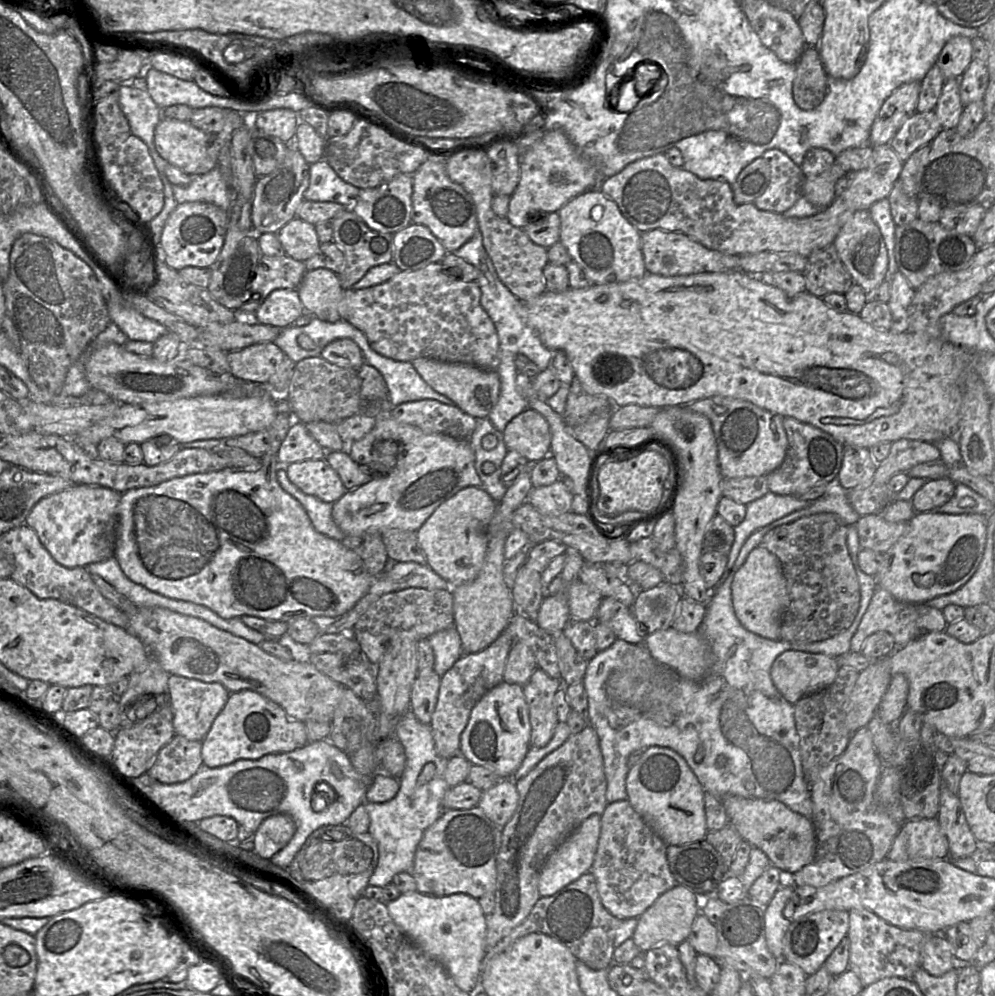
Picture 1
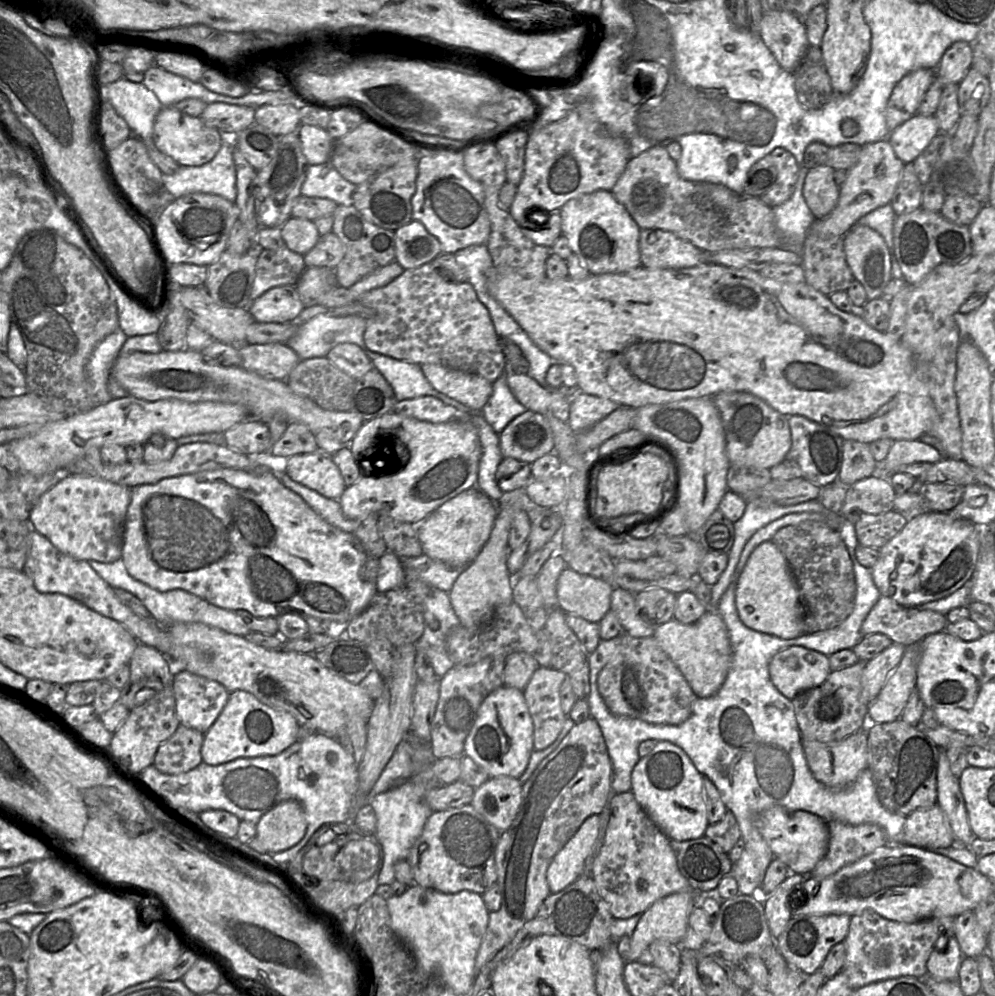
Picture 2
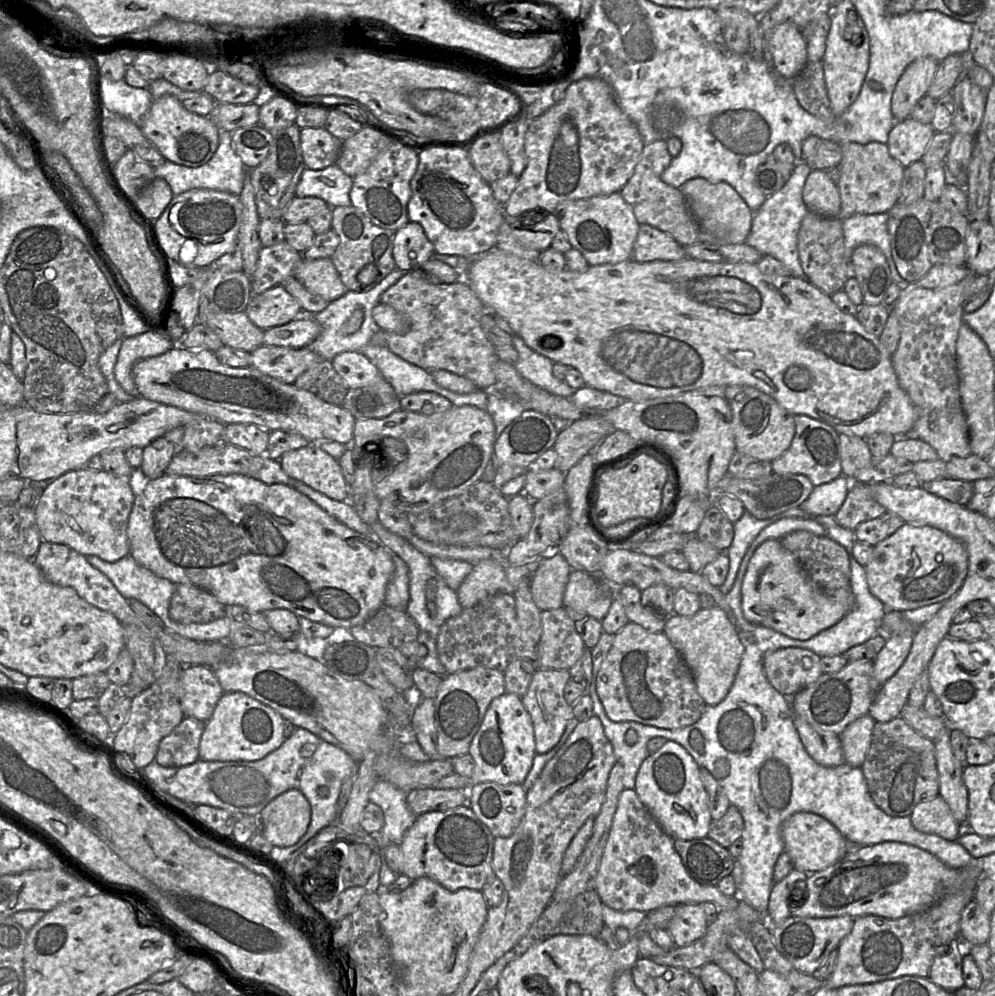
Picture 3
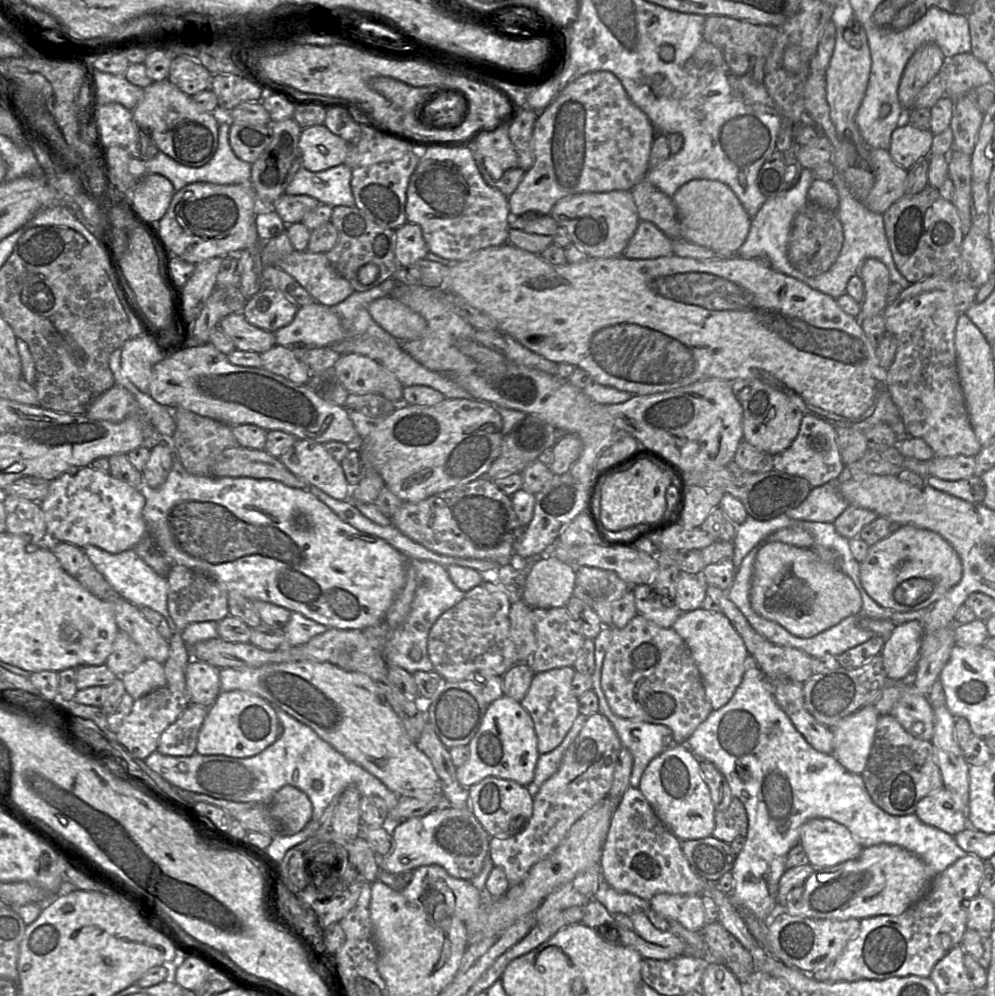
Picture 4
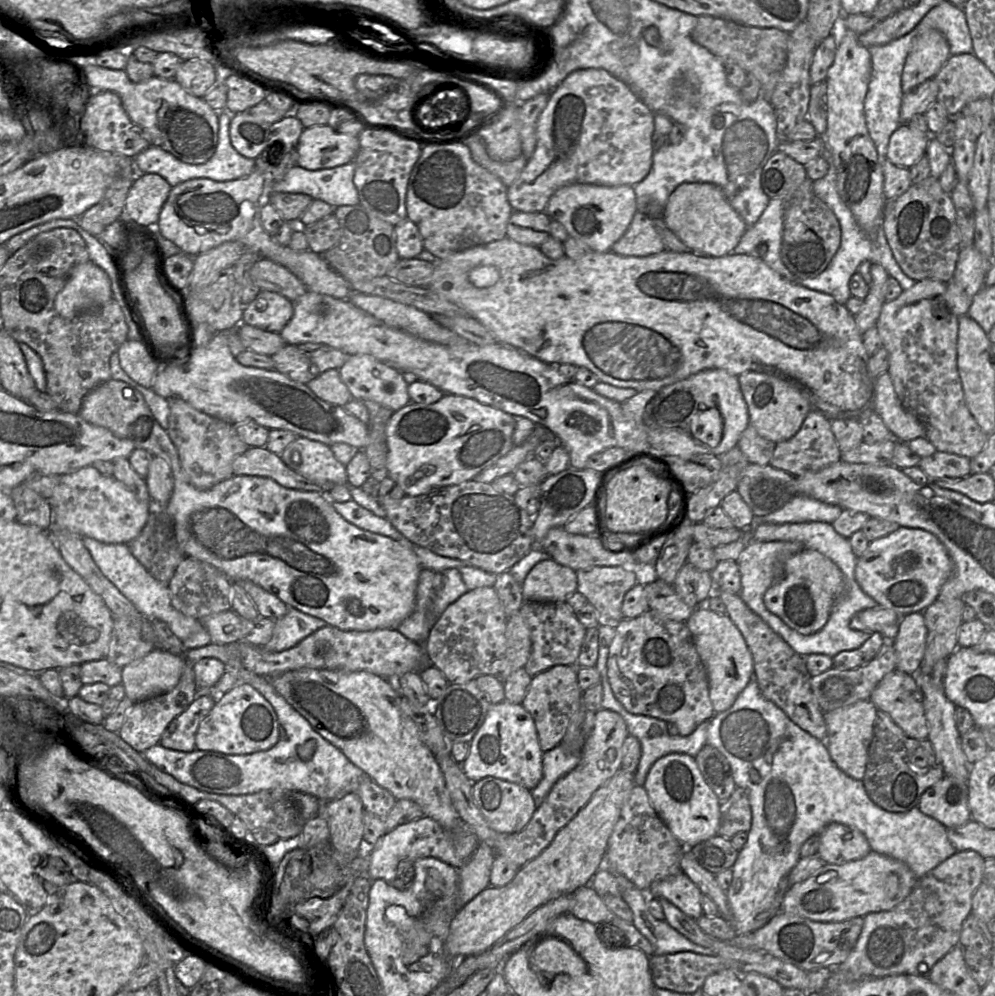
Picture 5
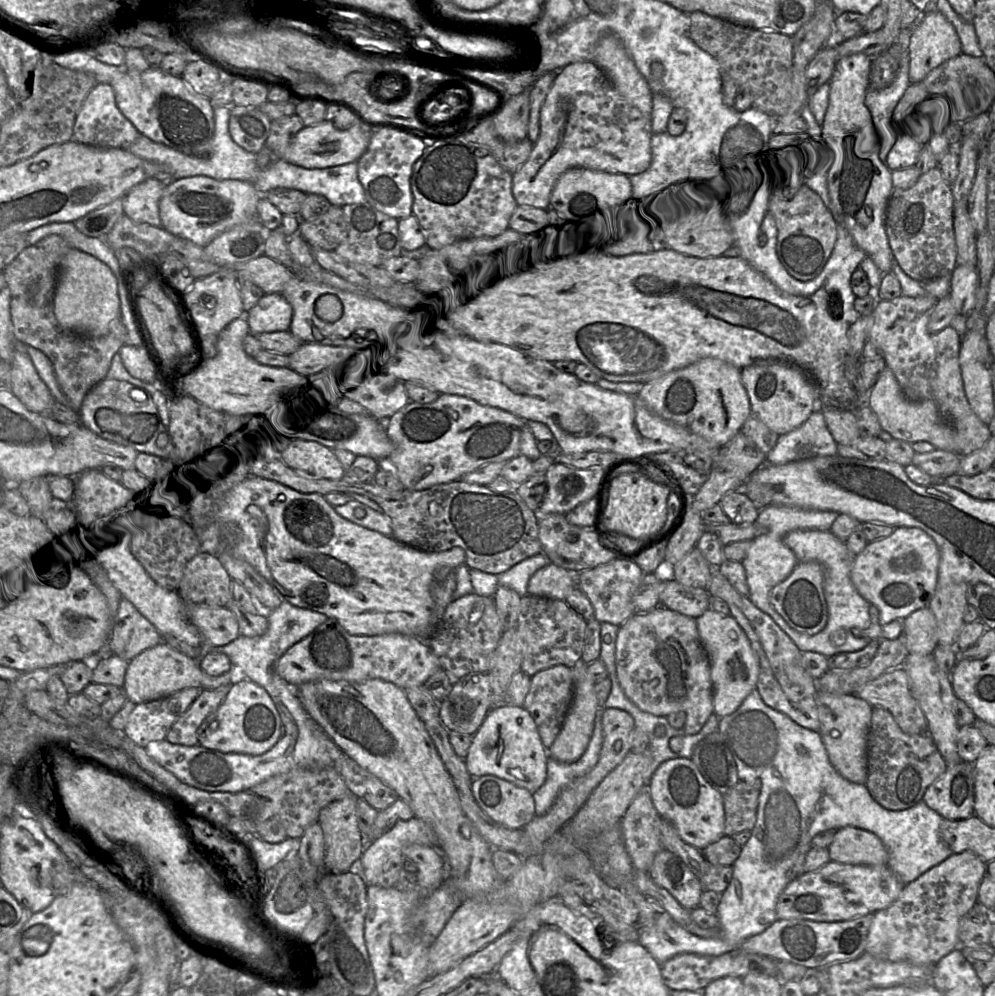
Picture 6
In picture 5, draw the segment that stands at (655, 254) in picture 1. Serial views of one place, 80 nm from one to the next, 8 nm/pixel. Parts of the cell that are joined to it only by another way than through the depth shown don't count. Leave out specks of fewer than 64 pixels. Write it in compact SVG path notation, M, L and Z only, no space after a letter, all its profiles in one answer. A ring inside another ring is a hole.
M637 211L626 232L614 243L610 251L622 256L645 257L665 249L652 218Z

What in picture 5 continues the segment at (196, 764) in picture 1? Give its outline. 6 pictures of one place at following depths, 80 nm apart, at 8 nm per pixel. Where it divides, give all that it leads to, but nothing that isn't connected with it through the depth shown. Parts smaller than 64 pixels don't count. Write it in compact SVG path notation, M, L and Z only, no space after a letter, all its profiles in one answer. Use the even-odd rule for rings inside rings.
M200 692L189 707L168 725L162 734L160 745L182 752L195 750L199 724L210 713L215 701L215 694Z

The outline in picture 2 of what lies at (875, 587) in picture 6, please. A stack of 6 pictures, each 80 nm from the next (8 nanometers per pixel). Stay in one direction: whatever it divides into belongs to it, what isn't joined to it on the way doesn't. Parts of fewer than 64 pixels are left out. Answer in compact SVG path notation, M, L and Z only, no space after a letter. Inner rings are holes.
M920 512L910 516L903 529L882 546L879 553L877 562L871 568L871 574L881 595L906 607L920 606L949 596L972 577L979 553L978 527L951 513Z

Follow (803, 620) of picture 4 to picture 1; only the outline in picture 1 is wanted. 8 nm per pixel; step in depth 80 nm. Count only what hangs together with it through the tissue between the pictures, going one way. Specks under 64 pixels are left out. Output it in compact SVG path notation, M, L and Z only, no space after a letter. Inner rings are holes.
M761 546L754 548L735 573L731 591L734 613L740 624L760 637L780 640L781 617L789 605L789 595L779 559Z

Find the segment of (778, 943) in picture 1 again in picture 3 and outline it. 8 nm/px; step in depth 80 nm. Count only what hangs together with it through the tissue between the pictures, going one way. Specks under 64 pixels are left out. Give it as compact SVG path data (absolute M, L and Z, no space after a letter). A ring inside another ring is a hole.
M793 869L785 878L772 887L766 917L772 926L779 925L786 918L791 916L790 904L794 893L796 882L805 881L807 878L805 872Z

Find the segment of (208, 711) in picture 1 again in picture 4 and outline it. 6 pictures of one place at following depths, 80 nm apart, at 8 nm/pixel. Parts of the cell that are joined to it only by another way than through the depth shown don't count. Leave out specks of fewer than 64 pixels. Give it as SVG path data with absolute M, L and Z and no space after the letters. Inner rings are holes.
M191 660L186 667L186 689L190 704L210 707L221 693L220 669L206 662Z

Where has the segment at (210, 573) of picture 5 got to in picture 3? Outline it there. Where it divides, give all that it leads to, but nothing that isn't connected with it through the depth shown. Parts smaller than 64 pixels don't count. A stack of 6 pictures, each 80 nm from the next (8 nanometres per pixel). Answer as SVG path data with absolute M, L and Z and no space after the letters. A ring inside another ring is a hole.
M176 584L169 605L169 616L173 621L182 624L207 623L226 614L227 607L207 590L192 584Z

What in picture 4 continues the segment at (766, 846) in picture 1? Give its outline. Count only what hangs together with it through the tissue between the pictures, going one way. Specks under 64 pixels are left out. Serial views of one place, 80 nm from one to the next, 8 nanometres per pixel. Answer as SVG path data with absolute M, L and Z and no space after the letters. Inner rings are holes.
M814 818L800 828L799 844L815 869L857 858L863 847L844 825L828 818Z

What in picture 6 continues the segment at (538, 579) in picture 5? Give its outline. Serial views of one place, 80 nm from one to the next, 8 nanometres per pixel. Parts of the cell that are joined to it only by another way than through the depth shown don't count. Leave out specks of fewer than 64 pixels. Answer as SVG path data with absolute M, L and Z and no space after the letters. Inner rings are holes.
M550 563L531 576L527 593L539 597L565 600L576 586L577 580L574 573Z

